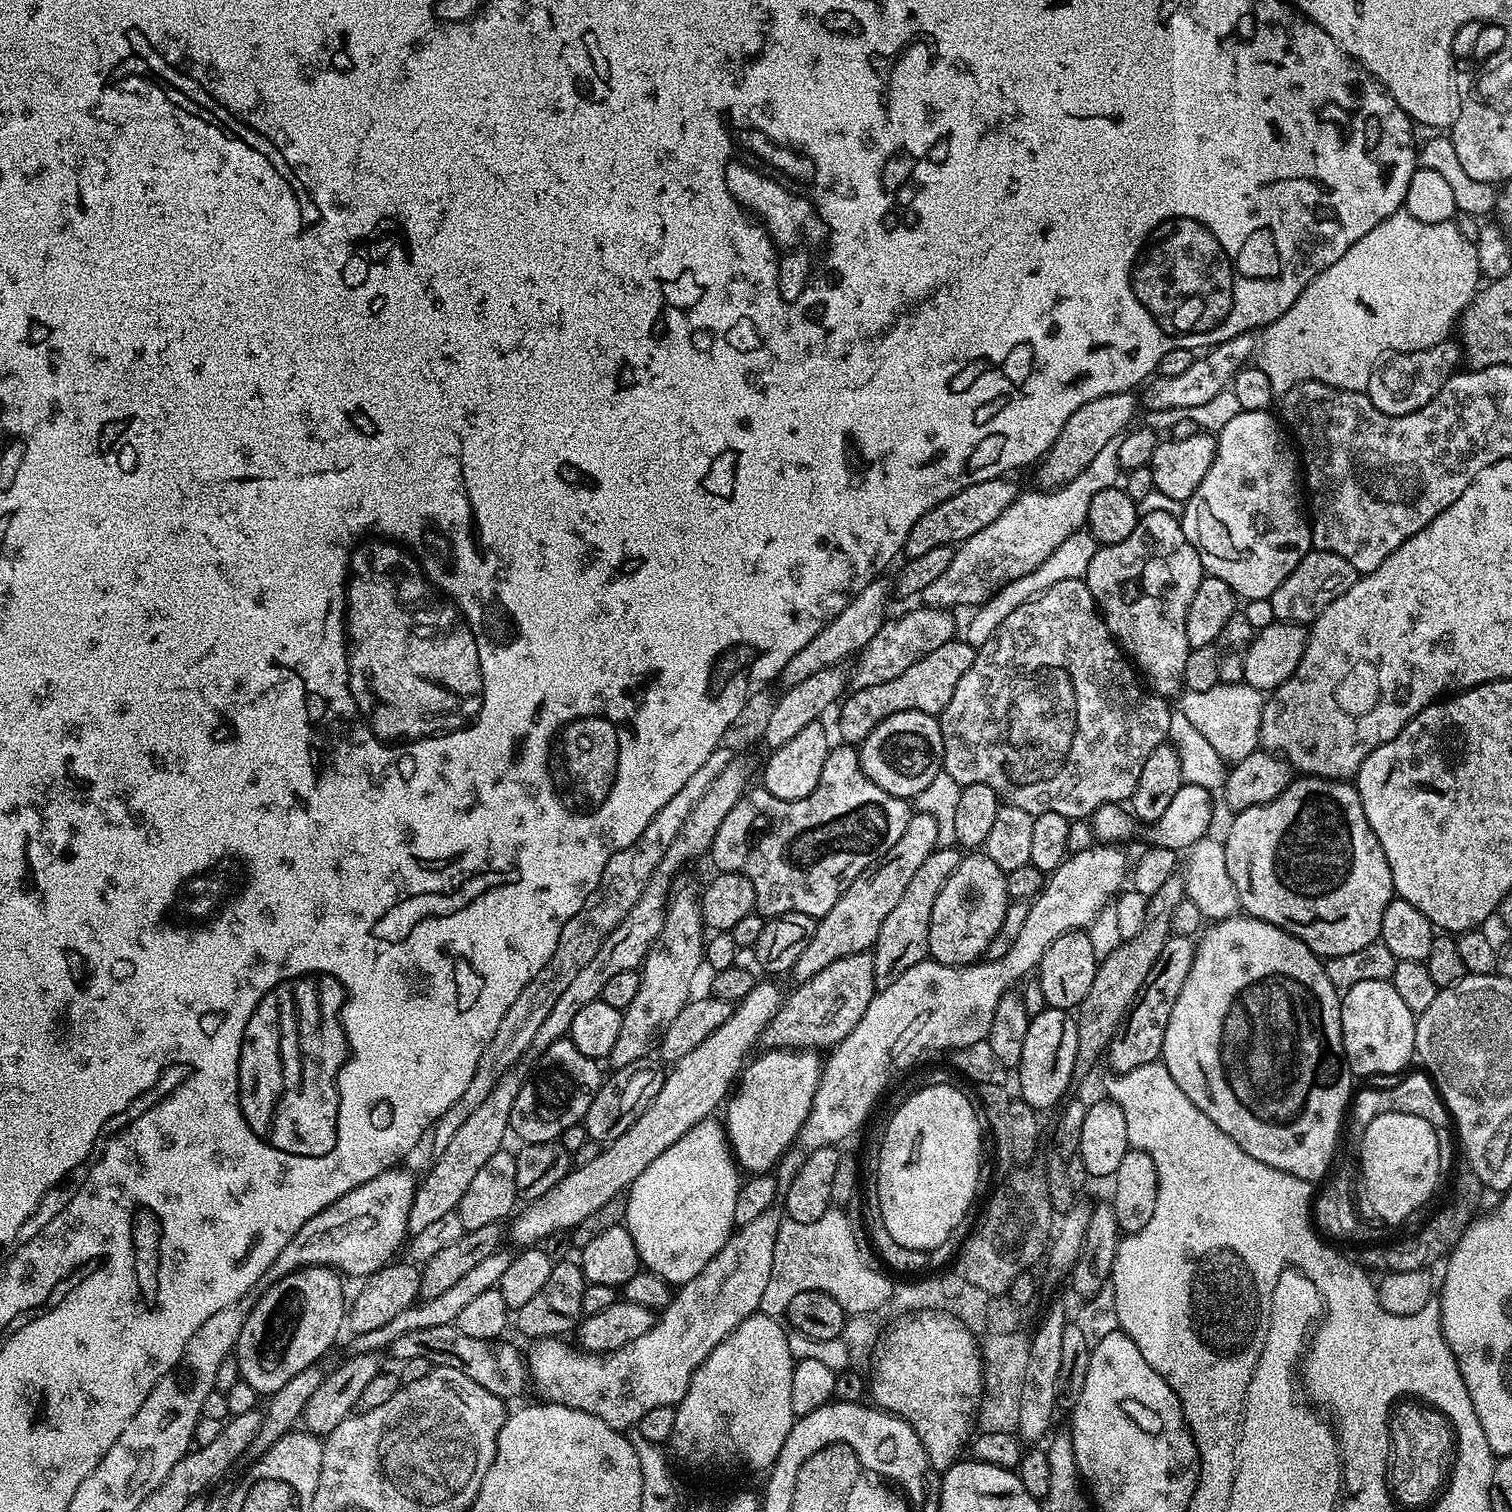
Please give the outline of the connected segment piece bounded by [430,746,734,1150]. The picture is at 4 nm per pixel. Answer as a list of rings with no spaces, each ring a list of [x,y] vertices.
[[[731,747],[716,748],[714,754],[710,754],[710,758],[706,758],[706,762],[702,762],[702,766],[698,766],[698,770],[690,774],[686,786],[682,786],[682,790],[678,790],[678,794],[674,794],[674,798],[670,798],[670,802],[666,802],[666,806],[662,806],[662,810],[658,810],[654,818],[650,818],[650,826],[642,830],[640,837],[630,846],[619,848],[610,858],[610,862],[606,862],[606,870],[602,870],[598,887],[590,894],[590,898],[586,898],[582,910],[578,910],[578,914],[574,914],[574,918],[570,918],[570,922],[562,926],[562,934],[558,938],[554,954],[550,954],[550,962],[546,962],[546,966],[538,970],[538,974],[528,983],[526,990],[518,994],[514,1006],[506,1010],[502,1022],[498,1022],[494,1038],[490,1038],[482,1058],[478,1058],[478,1070],[474,1070],[470,1086],[462,1090],[462,1098],[458,1098],[458,1102],[454,1102],[454,1106],[450,1106],[450,1110],[446,1110],[446,1114],[441,1120],[437,1120],[431,1129],[430,1140],[432,1136],[433,1149],[446,1147],[450,1138],[454,1138],[458,1126],[462,1126],[462,1122],[466,1122],[466,1118],[470,1118],[470,1114],[474,1114],[474,1110],[482,1106],[486,1094],[490,1094],[490,1090],[494,1090],[494,1086],[500,1081],[500,1075],[521,1063],[524,1051],[527,1053],[531,1049],[534,1034],[538,1034],[538,1026],[546,1022],[546,1014],[550,1014],[554,1002],[558,1002],[558,994],[566,990],[566,986],[570,986],[570,981],[577,976],[578,970],[582,970],[582,966],[586,966],[586,962],[590,962],[590,958],[598,954],[598,946],[606,942],[610,930],[614,930],[614,926],[618,926],[622,918],[626,918],[634,902],[638,902],[642,890],[656,873],[656,867],[660,865],[664,852],[670,846],[670,842],[674,842],[682,822],[700,801],[706,786],[710,786],[710,782],[714,782],[714,778],[718,778],[718,774],[726,770],[726,766],[733,758],[734,752]]]

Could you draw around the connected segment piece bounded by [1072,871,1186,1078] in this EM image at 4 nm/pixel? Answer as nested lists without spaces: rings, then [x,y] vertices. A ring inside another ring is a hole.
[[[1179,871],[1170,874],[1169,880],[1148,897],[1146,922],[1142,925],[1142,931],[1137,937],[1121,942],[1111,954],[1097,963],[1094,986],[1090,986],[1090,994],[1086,994],[1086,998],[1074,1012],[1078,1030],[1078,1054],[1072,1071],[1073,1077],[1086,1075],[1095,1066],[1096,1059],[1099,1056],[1101,1059],[1107,1053],[1109,1042],[1120,1029],[1124,1017],[1128,1015],[1142,982],[1146,982],[1146,974],[1150,974],[1150,966],[1158,962],[1162,946],[1166,946],[1168,937],[1172,935],[1170,918],[1174,918],[1178,902],[1185,899],[1183,875]]]

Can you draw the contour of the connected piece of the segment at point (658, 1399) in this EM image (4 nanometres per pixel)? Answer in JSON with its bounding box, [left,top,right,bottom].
[526,1206,781,1430]

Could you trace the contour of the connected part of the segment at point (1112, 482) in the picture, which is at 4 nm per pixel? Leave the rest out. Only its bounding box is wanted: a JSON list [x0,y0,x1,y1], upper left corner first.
[922,440,1121,610]

